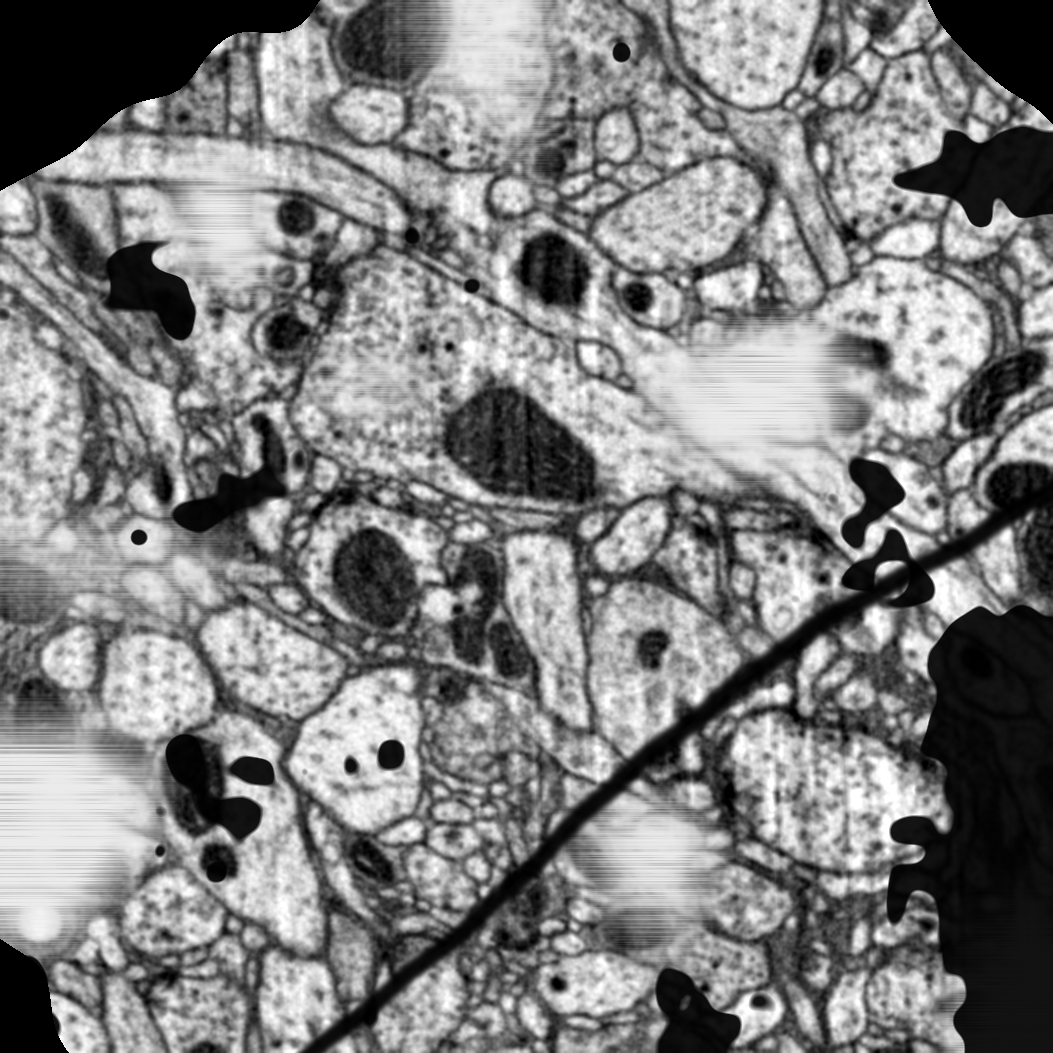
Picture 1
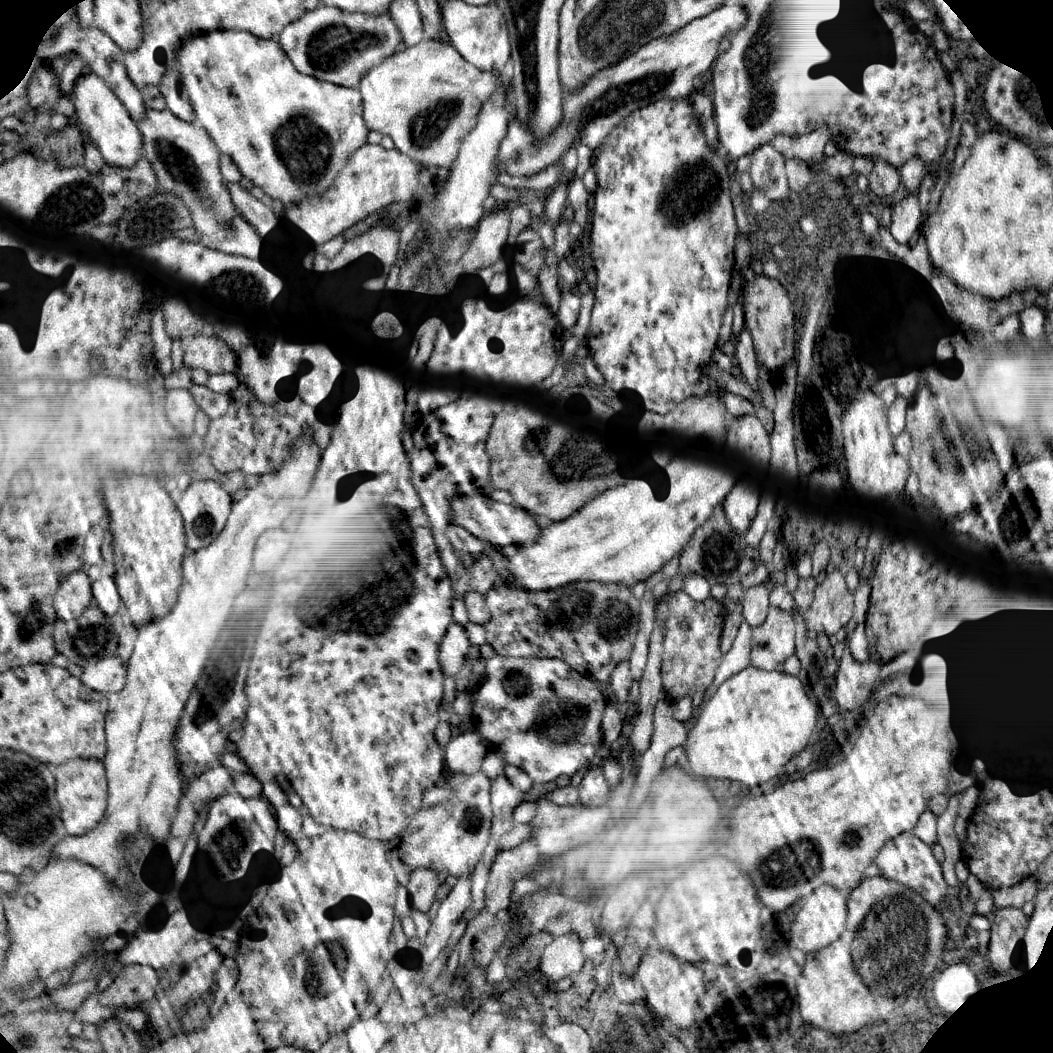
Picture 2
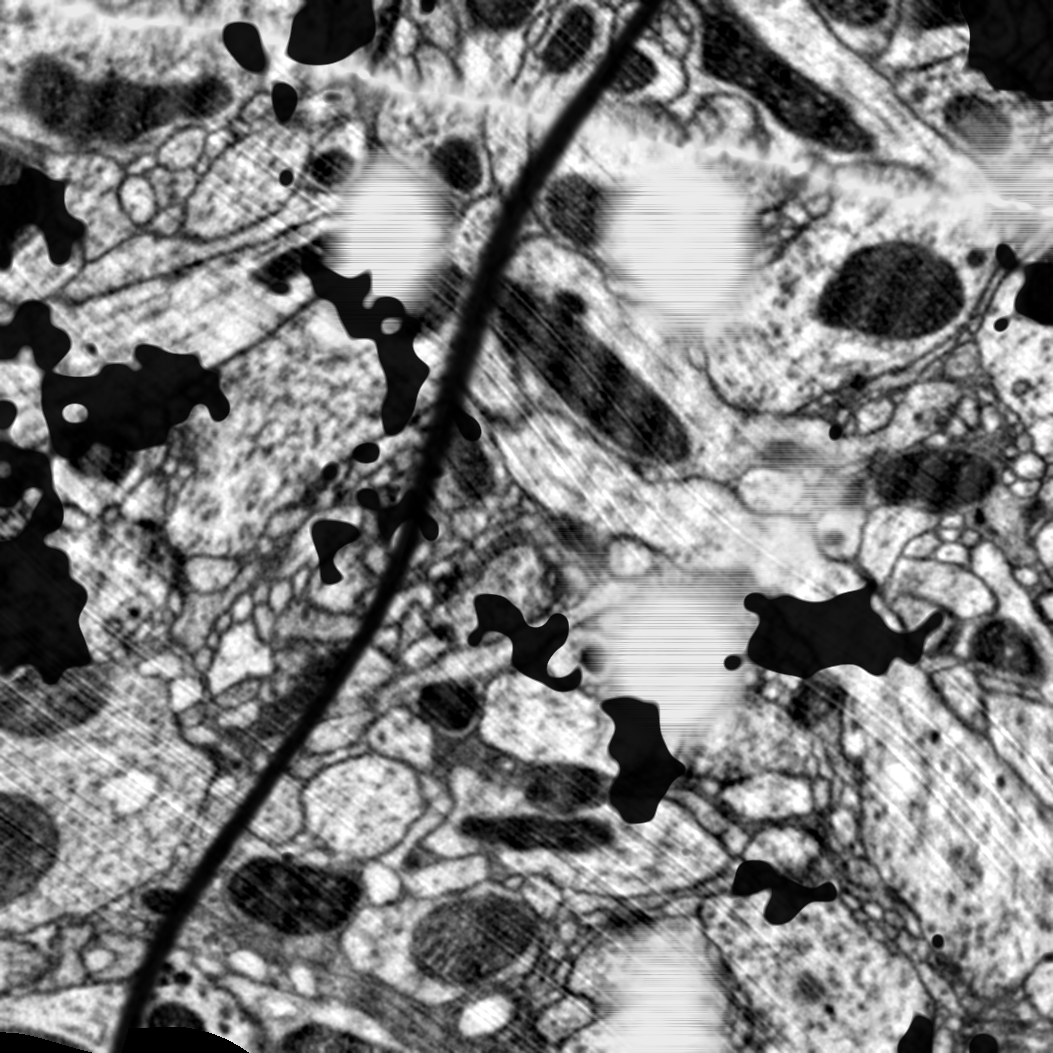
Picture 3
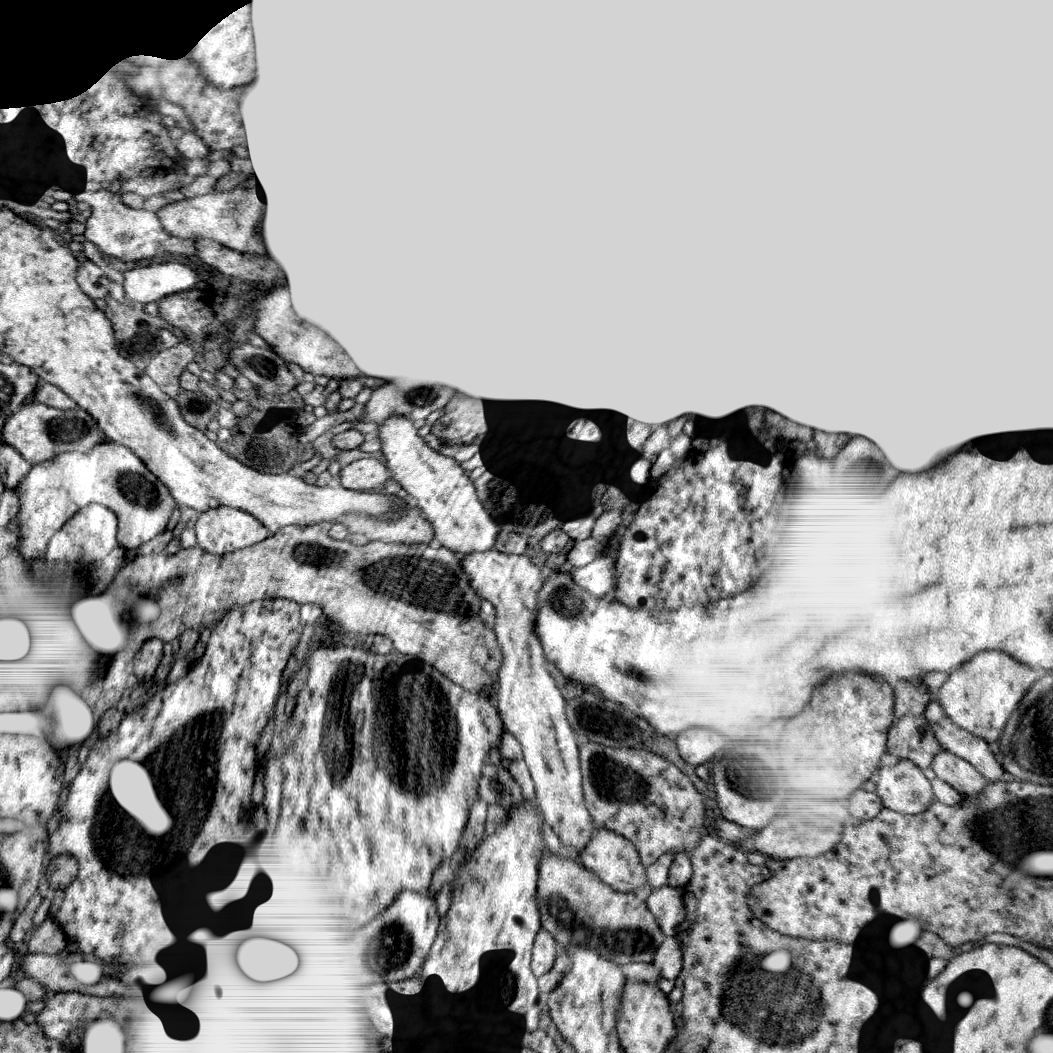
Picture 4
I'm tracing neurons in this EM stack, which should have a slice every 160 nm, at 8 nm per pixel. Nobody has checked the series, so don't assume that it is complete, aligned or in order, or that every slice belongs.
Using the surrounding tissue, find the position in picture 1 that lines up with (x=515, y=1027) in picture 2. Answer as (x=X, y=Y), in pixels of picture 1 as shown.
(x=94, y=506)

